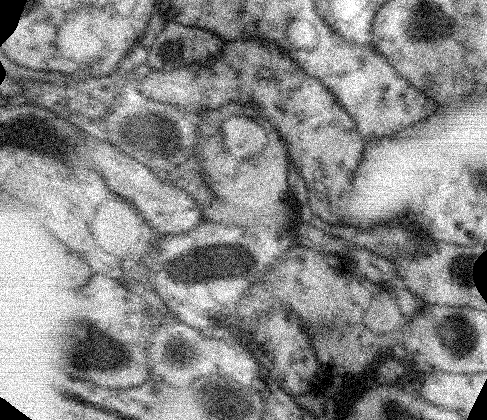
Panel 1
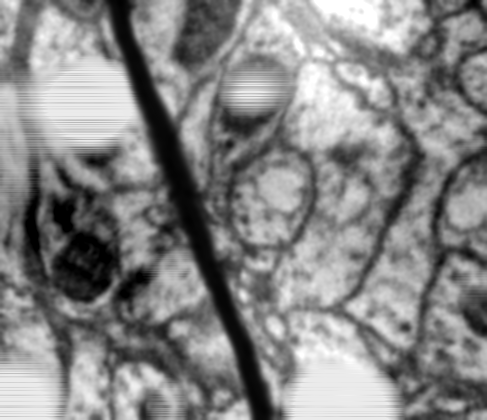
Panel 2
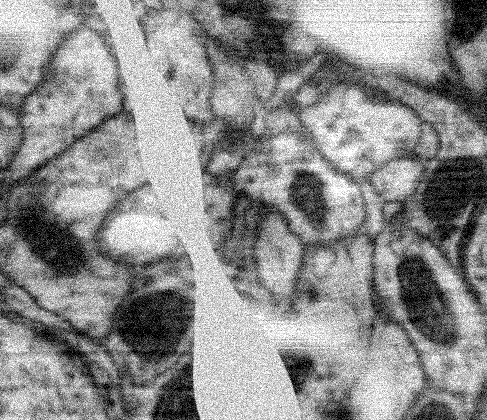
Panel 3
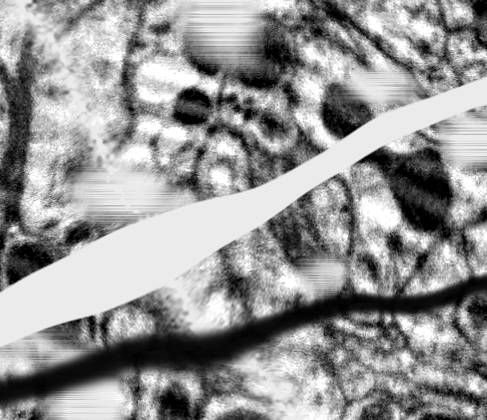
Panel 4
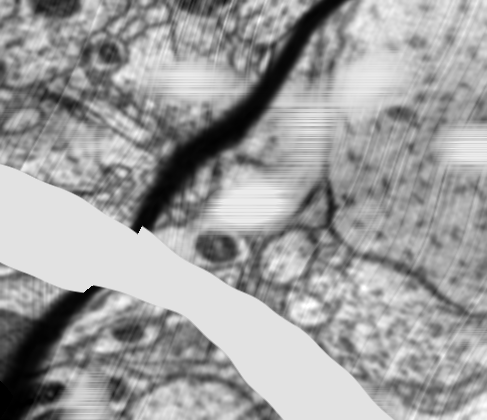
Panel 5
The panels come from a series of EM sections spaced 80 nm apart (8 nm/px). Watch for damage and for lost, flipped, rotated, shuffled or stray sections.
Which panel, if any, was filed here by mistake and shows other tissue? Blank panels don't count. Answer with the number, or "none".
5

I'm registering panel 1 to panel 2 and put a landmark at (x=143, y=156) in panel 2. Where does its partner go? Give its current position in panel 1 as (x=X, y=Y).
(x=141, y=321)

